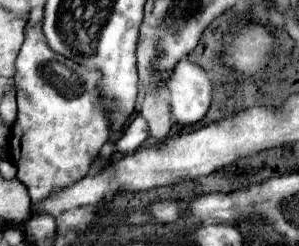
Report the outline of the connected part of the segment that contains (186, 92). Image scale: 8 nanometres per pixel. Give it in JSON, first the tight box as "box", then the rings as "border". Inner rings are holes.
{"box":[167,62,211,124],"border":[[[179,62],[171,82],[167,82],[171,92],[171,110],[177,124],[199,122],[211,106],[211,76],[191,62]]]}

